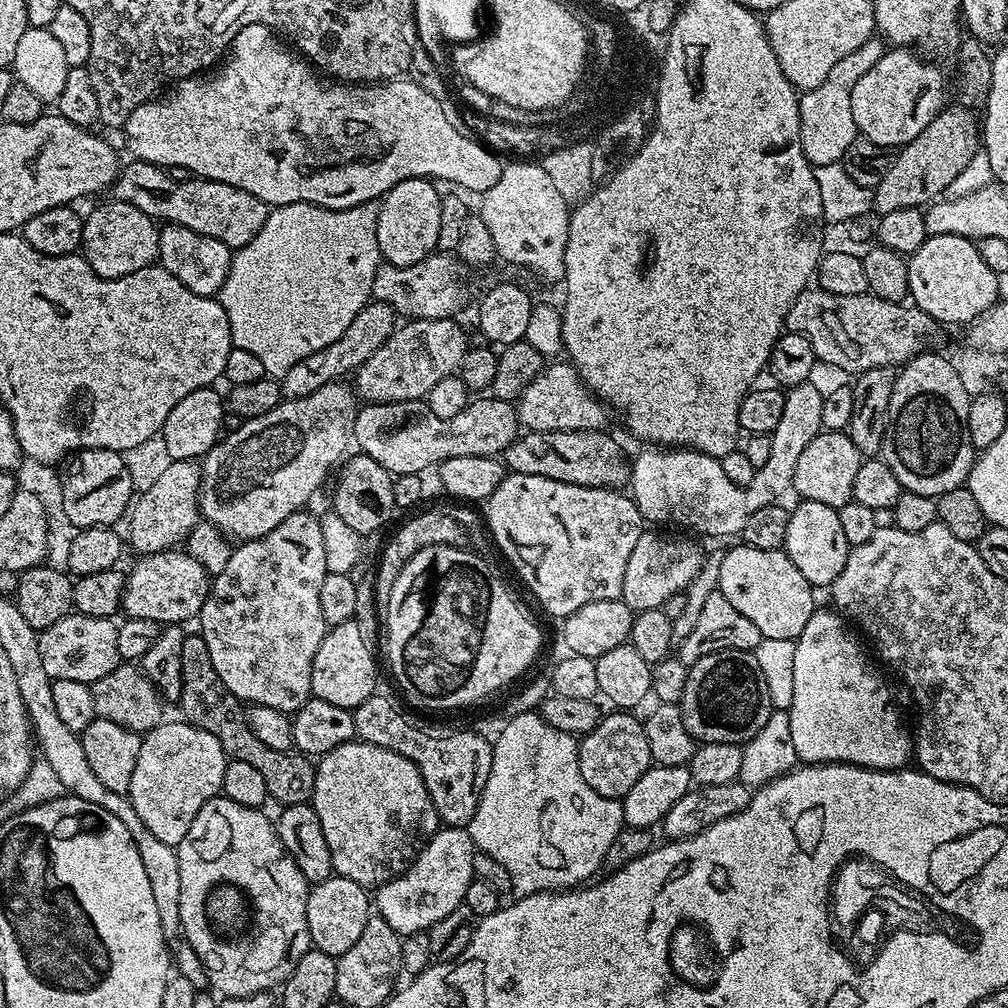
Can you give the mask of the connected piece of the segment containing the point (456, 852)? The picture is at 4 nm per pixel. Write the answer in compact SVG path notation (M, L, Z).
M441 827L427 837L406 871L375 889L375 911L386 922L390 922L396 932L427 932L434 922L442 922L450 910L464 903L466 890L474 879L472 856L474 845L467 827Z

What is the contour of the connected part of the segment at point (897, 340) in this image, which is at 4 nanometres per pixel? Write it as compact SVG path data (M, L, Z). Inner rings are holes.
M809 286L794 298L784 327L794 334L802 334L802 338L814 346L814 354L821 365L833 364L851 374L871 368L903 366L921 352L929 351L942 331L941 325L921 308L871 294L839 296L819 286Z

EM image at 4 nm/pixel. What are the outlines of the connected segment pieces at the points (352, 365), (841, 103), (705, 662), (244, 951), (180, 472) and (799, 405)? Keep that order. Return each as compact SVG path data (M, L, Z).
M369 301L364 308L358 312L354 321L350 322L350 326L337 342L330 343L329 346L323 347L320 351L315 351L307 358L302 358L301 362L296 362L294 366L280 378L280 391L284 400L297 400L298 397L308 397L314 391L321 389L322 386L335 383L344 378L344 375L351 375L357 368L365 364L369 360L370 355L381 348L385 342L392 336L396 329L398 318L390 305L380 301Z
M873 36L856 47L850 54L830 70L827 77L814 88L807 89L800 96L799 120L800 141L808 163L813 167L839 163L850 145L858 138L856 123L850 105L850 94L858 78L862 78L870 67L878 62L886 51L883 39Z
M718 650L698 658L688 669L688 681L686 690L679 702L680 717L686 726L686 730L693 740L700 744L710 742L730 742L731 744L745 745L752 740L769 719L774 709L770 702L770 693L766 686L766 678L758 667L758 658L755 651L746 650Z
M223 794L215 796L198 810L198 818L190 822L186 838L175 845L178 878L182 882L182 936L192 943L197 958L208 967L208 980L213 985L208 984L221 997L258 994L275 989L275 984L283 985L298 966L298 958L312 948L306 922L310 885L282 846L275 823L264 814L259 808L238 806L238 802L230 802Z
M173 460L148 488L141 491L131 505L128 536L126 532L129 547L133 547L137 555L169 551L187 539L190 530L202 518L199 510L201 474L202 468L197 461Z
M801 386L799 388L790 388L786 392L786 406L782 410L782 419L778 421L778 426L771 434L770 443L772 445L768 448L768 457L764 460L764 465L760 464L755 469L753 474L753 480L749 484L742 486L740 484L733 484L726 482L724 479L723 468L720 465L720 460L714 456L705 456L704 453L695 450L669 450L664 446L648 446L645 452L640 452L631 461L632 465L632 478L630 481L630 495L635 500L638 510L644 515L645 521L654 523L656 526L664 526L660 524L681 524L684 528L697 528L700 532L705 532L708 536L732 536L735 534L743 533L746 522L750 518L750 514L754 514L754 510L762 510L762 506L770 506L771 504L777 503L781 499L780 495L784 491L789 491L792 488L792 479L794 478L794 466L798 466L798 457L801 456L802 450L806 450L806 446L810 446L810 442L814 437L822 430L822 402L824 401L825 393L819 392L818 389L812 388L813 386Z

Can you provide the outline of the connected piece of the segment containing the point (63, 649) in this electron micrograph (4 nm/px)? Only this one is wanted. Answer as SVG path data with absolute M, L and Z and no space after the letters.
M73 611L64 616L54 626L43 629L38 635L38 655L42 657L42 667L51 680L70 678L70 682L82 682L91 686L110 674L121 663L118 654L118 624L112 618L90 618Z

